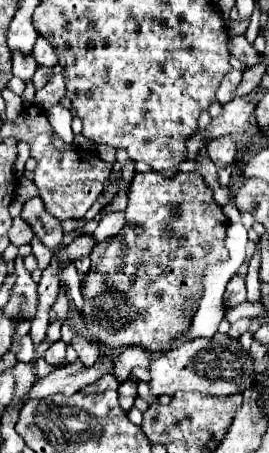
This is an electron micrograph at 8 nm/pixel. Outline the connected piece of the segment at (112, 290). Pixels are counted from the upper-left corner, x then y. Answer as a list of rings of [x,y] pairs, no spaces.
[[[148,171],[134,173],[134,179],[128,189],[126,221],[126,233],[96,243],[90,253],[92,269],[88,271],[88,279],[84,279],[82,283],[82,295],[86,301],[82,317],[86,321],[88,337],[104,347],[114,349],[140,345],[150,353],[166,351],[190,327],[190,321],[182,315],[182,305],[188,297],[196,297],[202,293],[204,269],[210,263],[228,257],[228,251],[224,247],[228,219],[222,213],[222,207],[216,205],[212,189],[204,183],[202,175],[180,173],[174,179],[162,179],[160,175]]]

